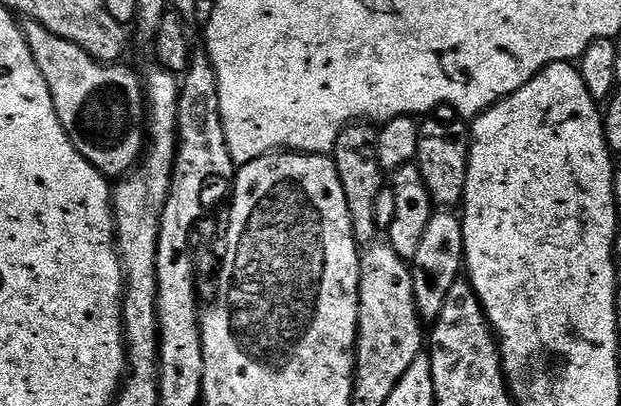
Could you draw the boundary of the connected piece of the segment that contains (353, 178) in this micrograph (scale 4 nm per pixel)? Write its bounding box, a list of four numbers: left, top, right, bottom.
[331,124,387,240]

